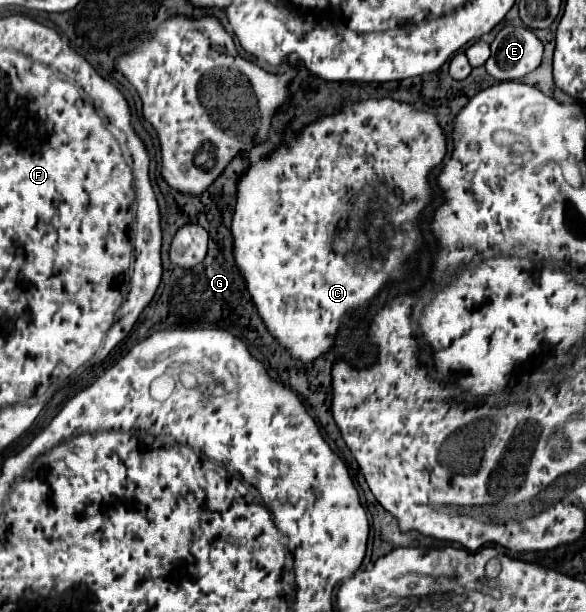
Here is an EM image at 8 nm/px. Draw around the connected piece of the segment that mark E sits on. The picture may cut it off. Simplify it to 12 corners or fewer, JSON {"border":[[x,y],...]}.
{"border":[[503,26],[487,72],[511,82],[533,72],[543,42],[525,26]]}

